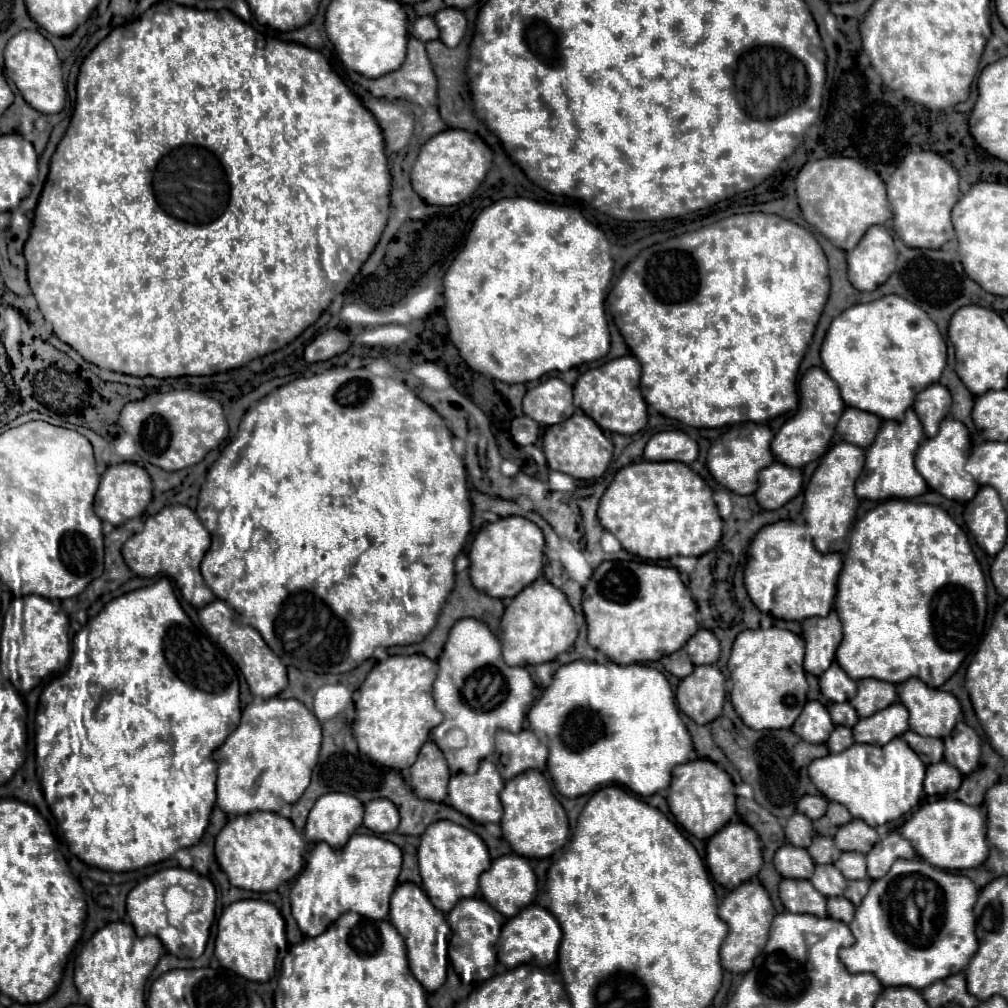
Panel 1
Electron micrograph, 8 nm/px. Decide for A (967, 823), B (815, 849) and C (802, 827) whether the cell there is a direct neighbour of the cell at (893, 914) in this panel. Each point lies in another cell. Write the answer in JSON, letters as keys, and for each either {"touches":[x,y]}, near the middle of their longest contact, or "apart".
{"A":{"touches":[937,866]},"B":"apart","C":"apart"}

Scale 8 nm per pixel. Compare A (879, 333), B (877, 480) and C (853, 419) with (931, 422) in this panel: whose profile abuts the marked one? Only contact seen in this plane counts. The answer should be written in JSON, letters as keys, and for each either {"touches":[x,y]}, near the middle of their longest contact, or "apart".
{"A":{"touches":[921,391]},"B":{"touches":[919,421]},"C":"apart"}

